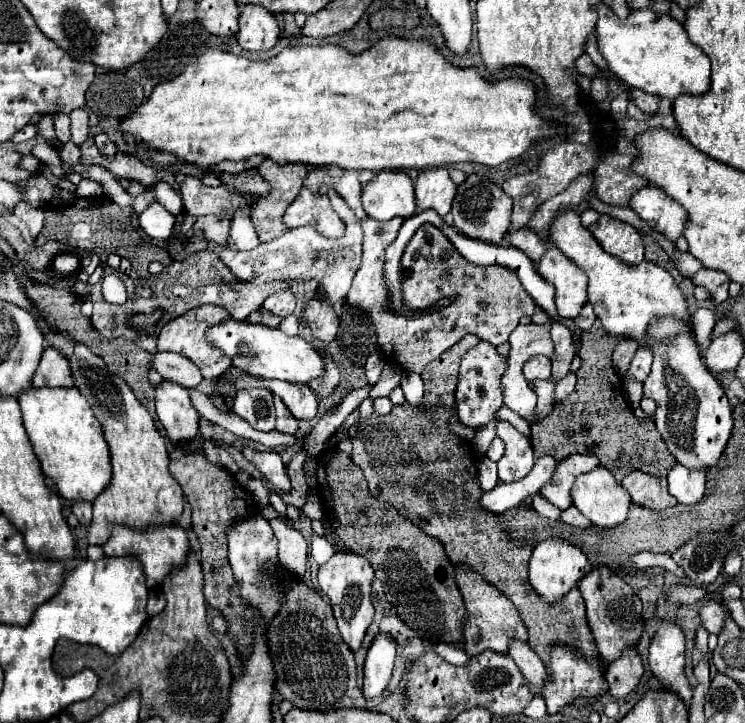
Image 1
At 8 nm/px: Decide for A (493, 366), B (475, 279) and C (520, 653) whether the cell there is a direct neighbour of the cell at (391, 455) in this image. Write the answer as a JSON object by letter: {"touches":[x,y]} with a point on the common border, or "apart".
{"A":{"touches":[470,349]},"B":{"touches":[449,348]},"C":{"touches":[537,654]}}

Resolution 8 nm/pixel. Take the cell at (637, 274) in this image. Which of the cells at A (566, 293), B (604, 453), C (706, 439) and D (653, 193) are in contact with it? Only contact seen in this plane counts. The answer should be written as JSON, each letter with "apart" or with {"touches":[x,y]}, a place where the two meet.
{"A":{"touches":[575,265]},"B":{"touches":[609,333]},"C":{"touches":[665,318]},"D":"apart"}

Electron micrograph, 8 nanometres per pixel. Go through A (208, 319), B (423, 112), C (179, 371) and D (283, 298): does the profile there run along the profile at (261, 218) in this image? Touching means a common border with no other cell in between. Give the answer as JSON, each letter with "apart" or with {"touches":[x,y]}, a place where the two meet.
{"A":"apart","B":{"touches":[286,163]},"C":"apart","D":"apart"}

